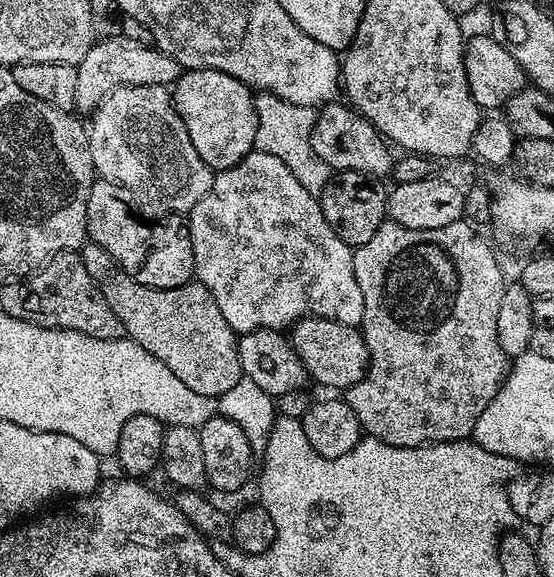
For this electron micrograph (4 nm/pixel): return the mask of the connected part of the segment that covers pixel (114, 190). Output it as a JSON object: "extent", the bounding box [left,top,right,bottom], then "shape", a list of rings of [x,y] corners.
{"extent":[85,182,194,289],"shape":[[[94,182],[87,197],[85,230],[91,242],[107,249],[109,256],[139,285],[171,289],[194,278],[188,222],[181,217],[165,217],[160,221],[146,217],[129,190],[117,183]]]}

